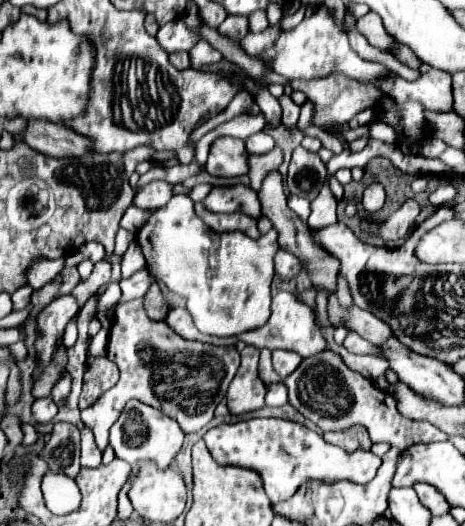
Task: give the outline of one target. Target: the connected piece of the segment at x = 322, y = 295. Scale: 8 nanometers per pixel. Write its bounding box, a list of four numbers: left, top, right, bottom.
[315,291,329,327]

